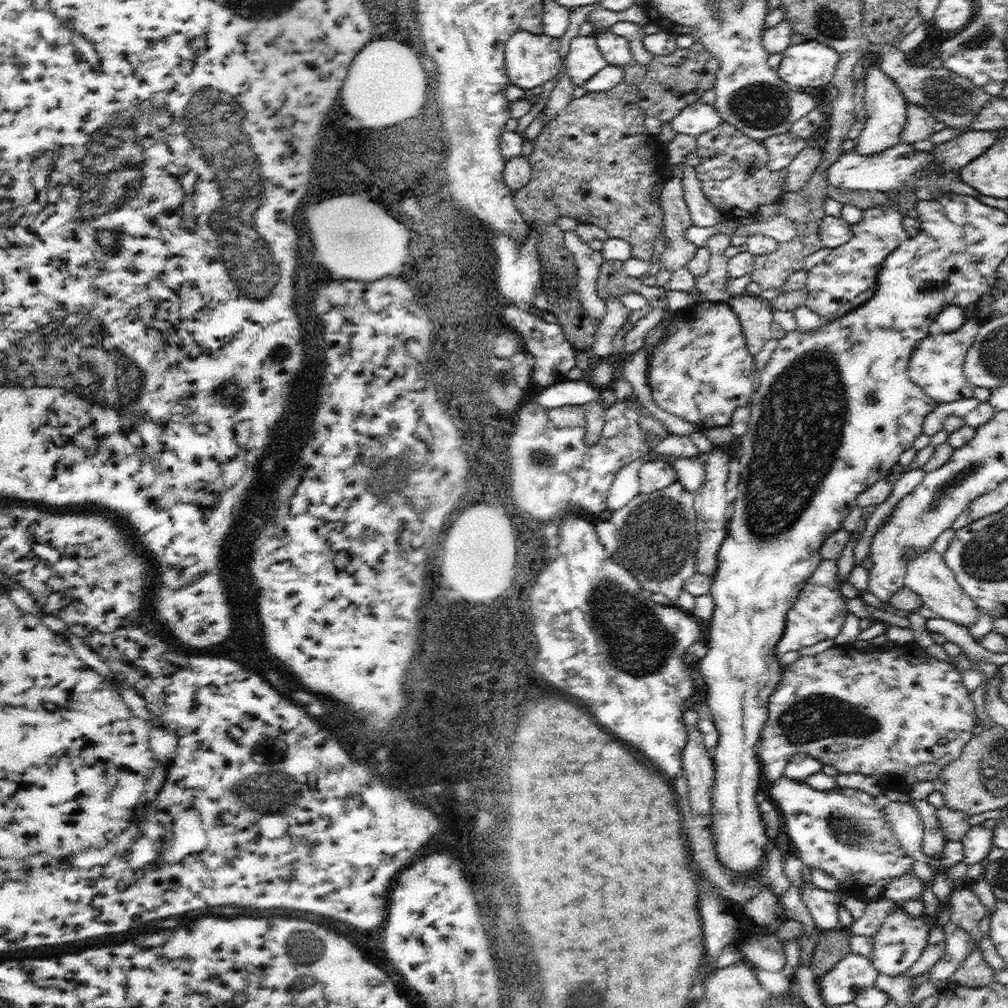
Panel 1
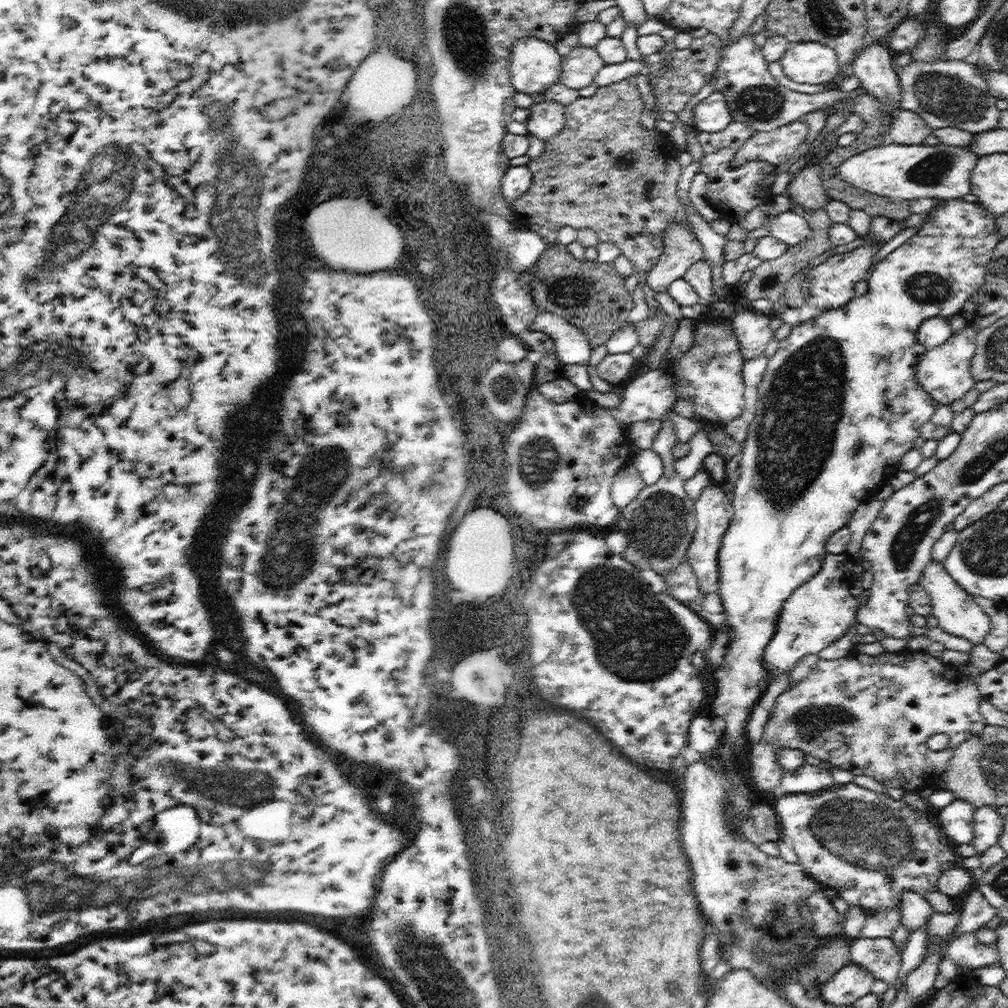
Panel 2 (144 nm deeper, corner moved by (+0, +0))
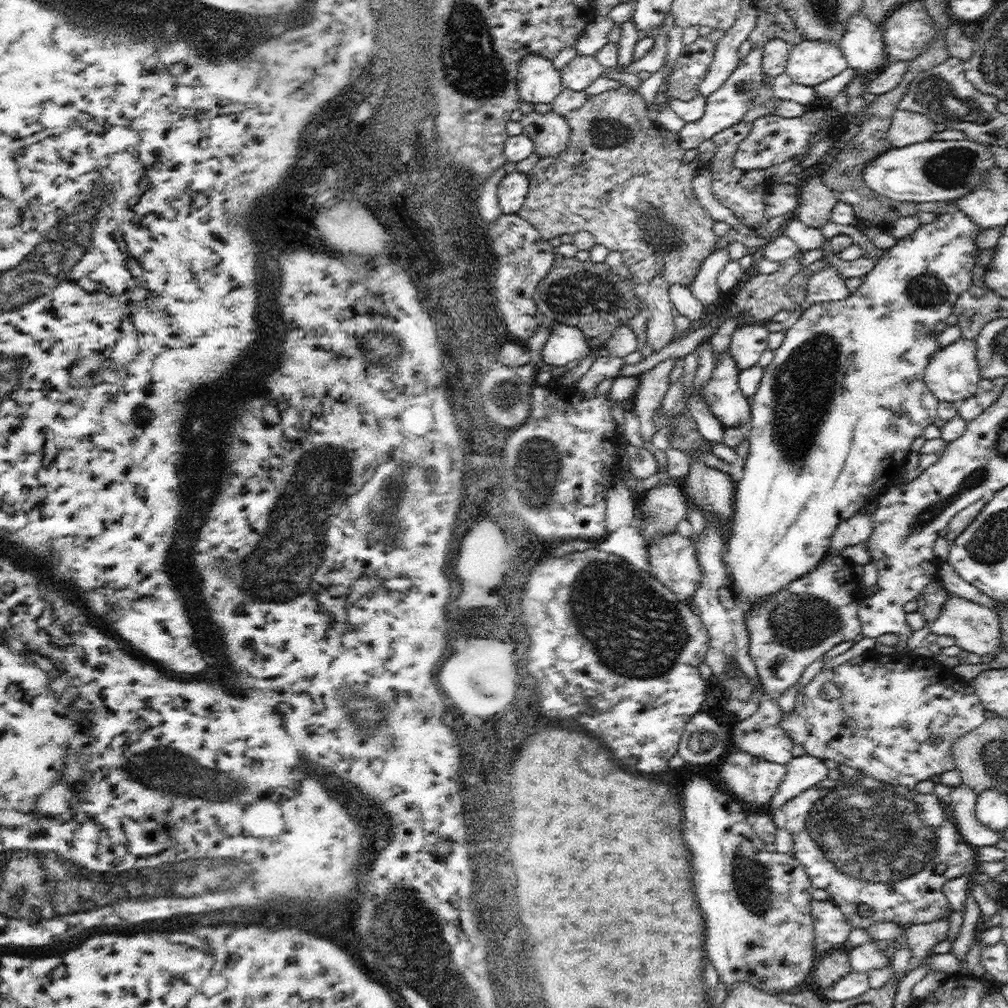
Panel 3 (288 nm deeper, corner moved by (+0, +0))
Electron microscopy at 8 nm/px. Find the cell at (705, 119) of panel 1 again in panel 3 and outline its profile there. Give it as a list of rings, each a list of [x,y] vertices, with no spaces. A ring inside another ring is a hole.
[[[755,46],[749,50],[749,54],[745,58],[739,60],[737,64],[737,70],[713,92],[705,98],[705,112],[699,120],[695,122],[687,122],[683,124],[683,130],[679,132],[679,148],[683,152],[687,150],[697,150],[701,146],[701,142],[709,140],[713,134],[737,124],[743,120],[745,112],[751,108],[751,100],[757,96],[757,90],[759,90],[759,84],[761,84],[761,76],[763,76],[763,66],[761,66],[761,54],[763,54],[763,48]]]

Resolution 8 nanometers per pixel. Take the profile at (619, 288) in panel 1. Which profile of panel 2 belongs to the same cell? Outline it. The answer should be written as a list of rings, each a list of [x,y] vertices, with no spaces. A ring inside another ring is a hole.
[[[557,240],[553,244],[547,244],[547,250],[541,254],[541,258],[537,260],[535,264],[535,270],[533,270],[533,278],[531,278],[531,294],[533,294],[533,300],[539,308],[555,314],[557,318],[565,318],[573,328],[579,328],[587,340],[589,340],[589,346],[593,350],[597,350],[597,346],[605,344],[613,332],[617,332],[619,328],[623,328],[627,322],[629,322],[629,314],[633,310],[633,300],[631,300],[631,292],[623,288],[623,282],[625,278],[619,276],[613,268],[613,264],[609,262],[577,262],[573,260],[565,246],[557,244]]]

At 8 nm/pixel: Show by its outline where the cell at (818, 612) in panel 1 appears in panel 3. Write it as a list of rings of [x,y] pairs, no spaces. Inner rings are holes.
[[[825,554],[819,566],[811,574],[787,584],[781,592],[777,592],[759,608],[753,608],[751,612],[747,610],[745,626],[749,634],[749,658],[755,664],[763,692],[769,694],[773,700],[777,700],[785,692],[785,688],[793,686],[801,678],[801,674],[807,670],[809,664],[823,658],[825,652],[833,650],[837,644],[855,640],[855,636],[861,632],[861,622],[857,616],[859,598],[861,598],[861,580],[855,574],[855,564],[847,562],[843,556]]]

